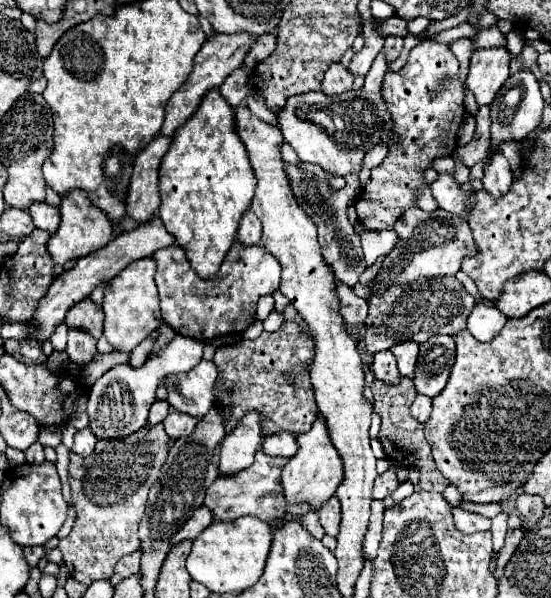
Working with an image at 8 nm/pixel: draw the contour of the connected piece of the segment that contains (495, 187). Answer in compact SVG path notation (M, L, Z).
M495 152L485 168L483 168L483 186L491 196L501 196L509 190L511 182L513 182L513 174L509 170L509 162L501 152Z

